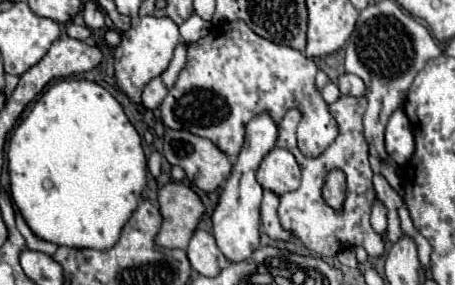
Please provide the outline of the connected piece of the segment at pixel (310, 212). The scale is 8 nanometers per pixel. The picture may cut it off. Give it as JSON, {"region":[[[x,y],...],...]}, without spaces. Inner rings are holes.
{"region":[[[340,95],[336,103],[328,105],[332,117],[338,123],[338,137],[336,141],[322,151],[318,157],[306,157],[302,155],[302,151],[296,145],[296,127],[300,123],[300,111],[298,109],[290,109],[282,123],[278,125],[278,141],[276,145],[282,149],[288,149],[300,169],[302,169],[302,185],[296,191],[290,191],[286,195],[280,197],[280,207],[278,207],[278,217],[284,229],[292,231],[294,237],[298,237],[310,251],[322,255],[322,257],[336,257],[336,253],[340,249],[346,247],[354,247],[354,245],[362,245],[368,255],[382,255],[384,251],[384,243],[382,243],[382,235],[374,233],[374,229],[370,227],[370,207],[372,201],[376,199],[374,187],[372,187],[372,169],[369,162],[369,146],[364,139],[364,131],[362,131],[362,115],[367,107],[367,101],[364,97],[346,97]],[[338,167],[346,173],[346,181],[348,181],[348,189],[346,189],[346,201],[344,201],[344,211],[342,213],[334,213],[322,199],[320,189],[324,185],[324,177],[326,173]]]}

